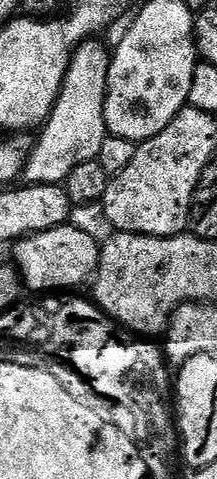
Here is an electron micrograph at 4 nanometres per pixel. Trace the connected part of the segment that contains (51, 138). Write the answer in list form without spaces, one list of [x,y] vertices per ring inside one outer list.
[[[98,38],[88,39],[75,48],[54,109],[50,111],[46,123],[41,125],[37,133],[38,140],[36,136],[30,155],[26,157],[21,179],[27,185],[61,185],[66,175],[76,166],[80,166],[80,162],[88,162],[97,157],[100,146],[108,135],[104,118],[104,98],[111,55],[111,49]]]

